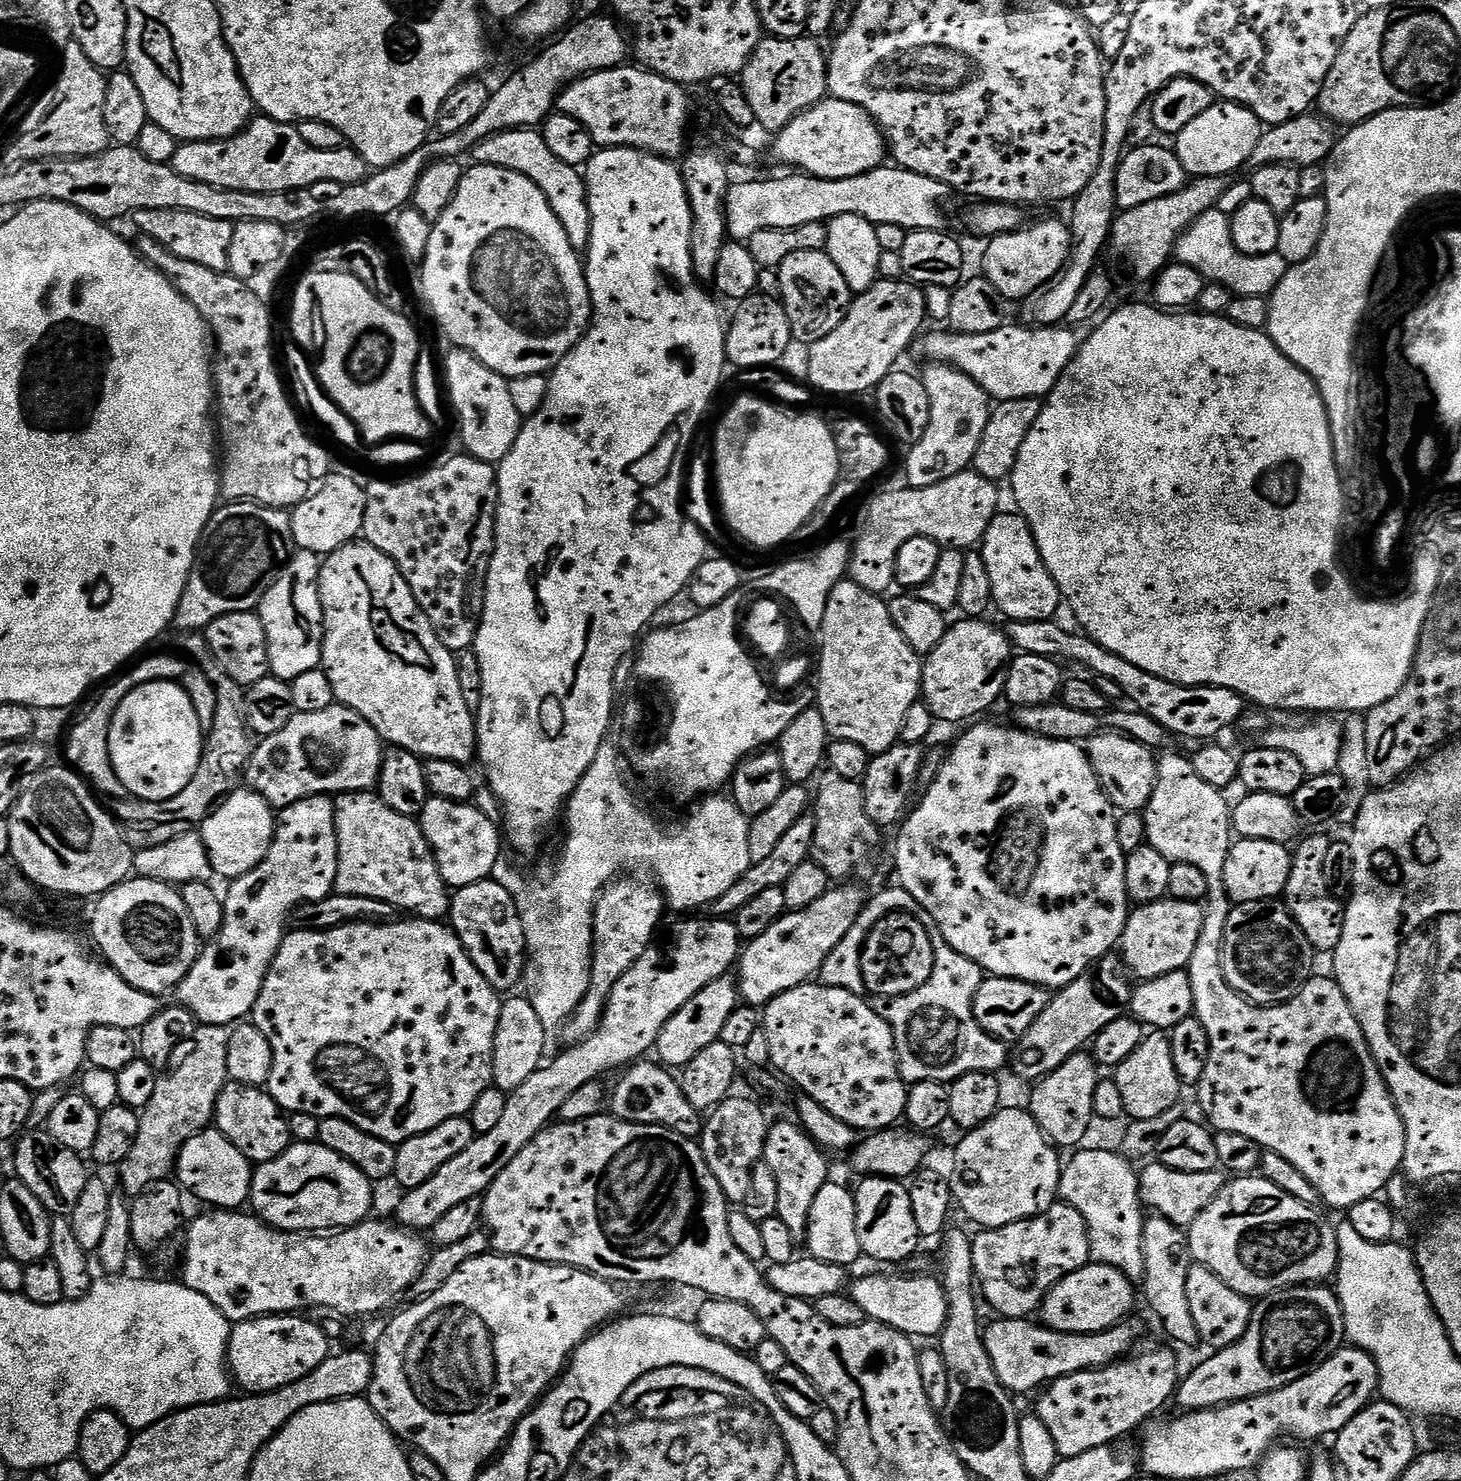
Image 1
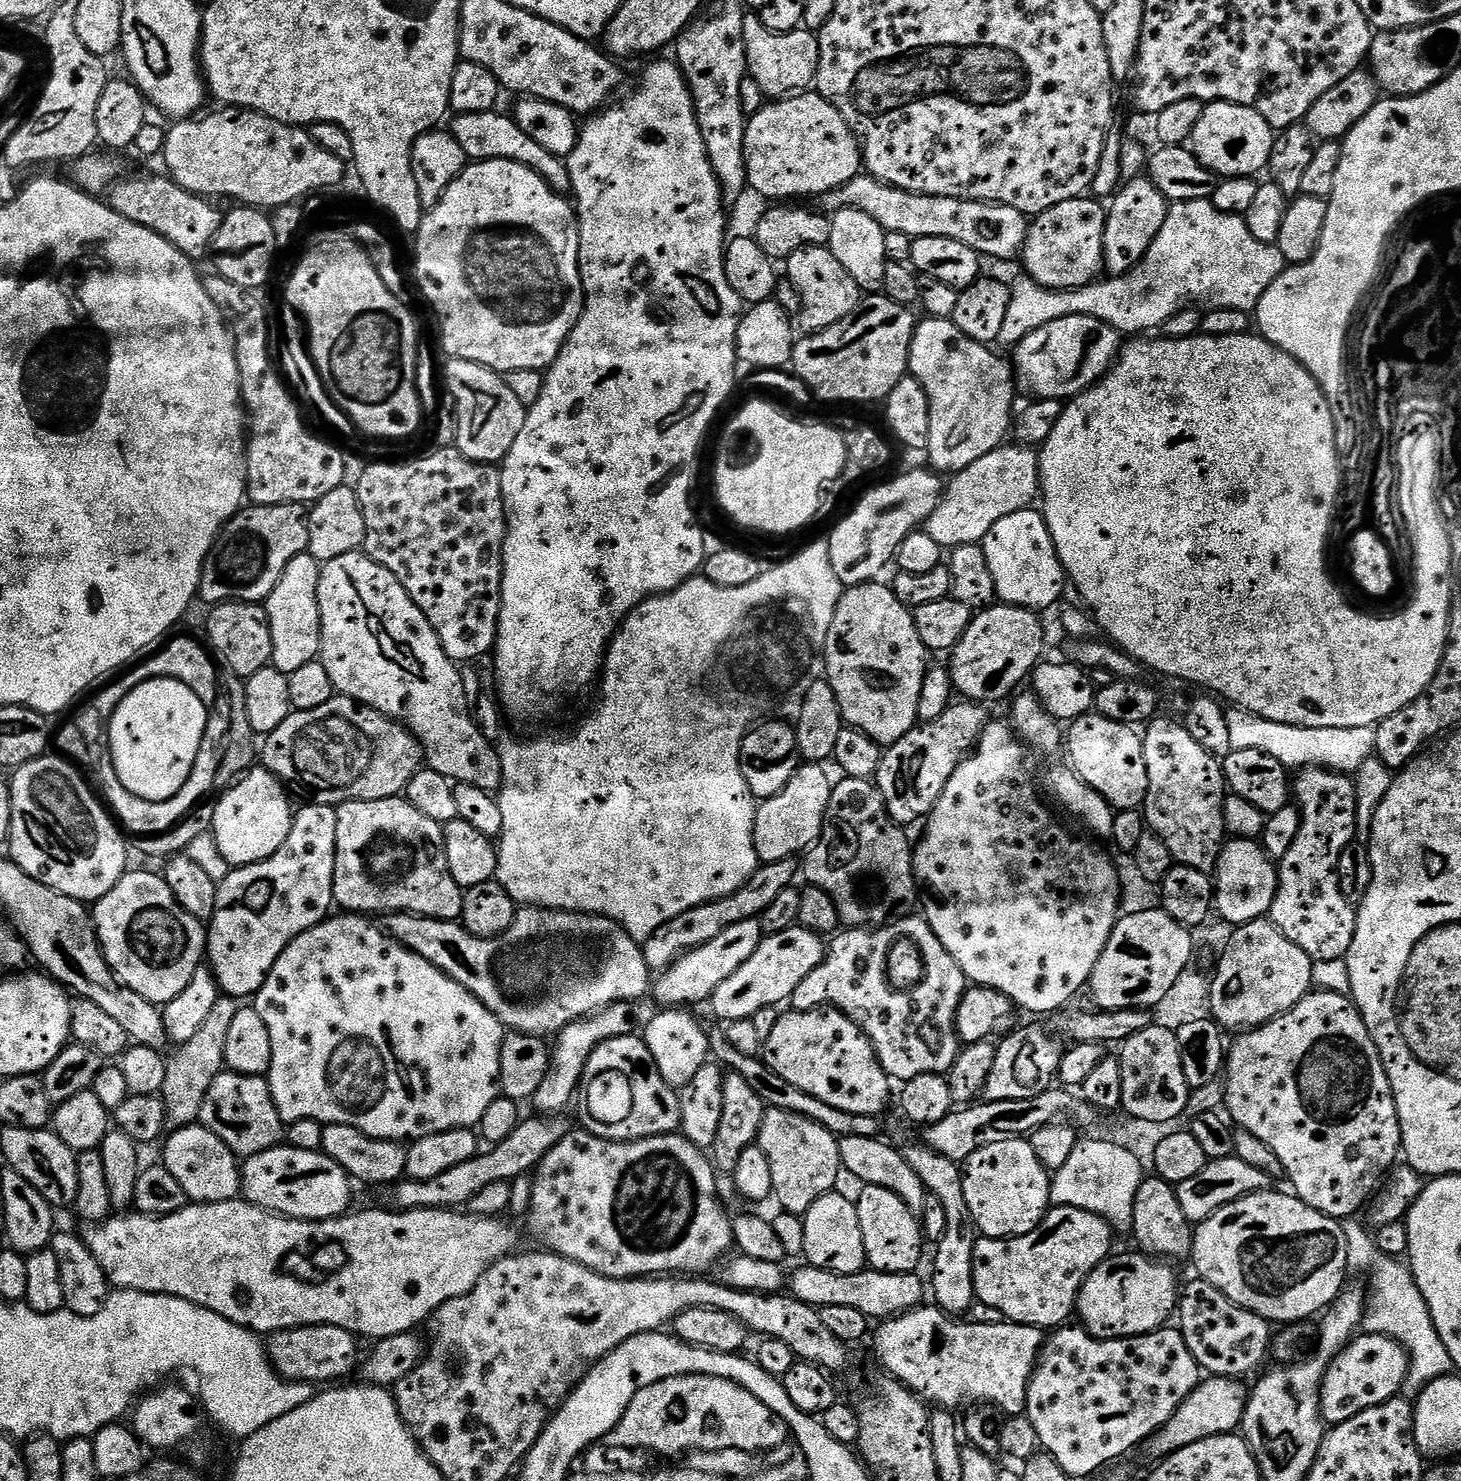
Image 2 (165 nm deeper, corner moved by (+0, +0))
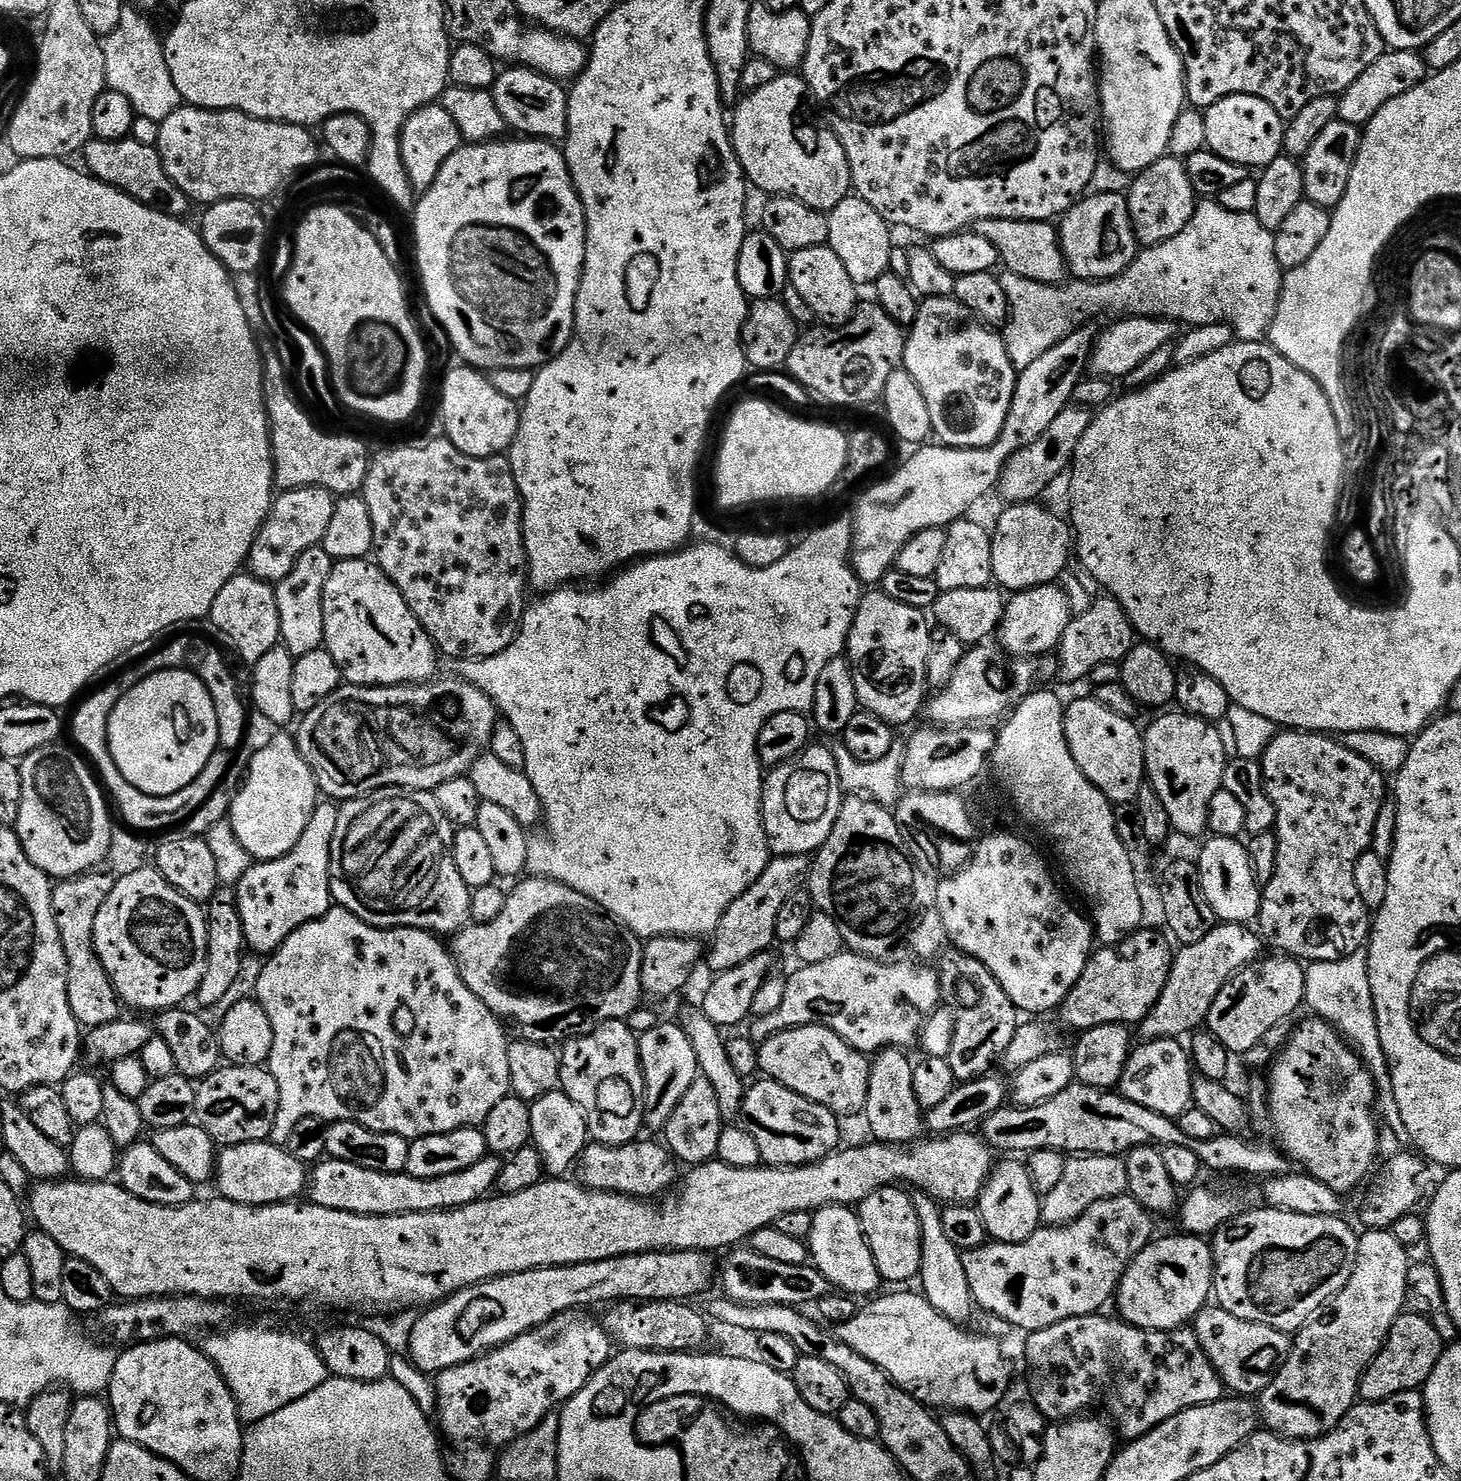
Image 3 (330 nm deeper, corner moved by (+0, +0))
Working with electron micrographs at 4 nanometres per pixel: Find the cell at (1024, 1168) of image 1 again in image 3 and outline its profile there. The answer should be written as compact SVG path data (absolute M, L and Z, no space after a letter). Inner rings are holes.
M1004 1158L1004 1161L993 1167L984 1188L980 1191L978 1207L982 1214L982 1222L986 1226L989 1237L1001 1244L1017 1244L1026 1242L1030 1234L1041 1227L1040 1206L1042 1197L1034 1190L1034 1182L1030 1182L1027 1163L1016 1158Z

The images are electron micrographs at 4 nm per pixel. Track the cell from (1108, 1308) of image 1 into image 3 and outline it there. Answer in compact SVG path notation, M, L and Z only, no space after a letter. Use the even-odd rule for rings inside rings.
M1164 1236L1153 1239L1139 1254L1128 1263L1128 1269L1116 1287L1114 1305L1119 1319L1136 1328L1145 1328L1155 1332L1173 1332L1175 1328L1183 1328L1189 1322L1195 1321L1197 1314L1206 1307L1213 1295L1212 1286L1212 1246L1203 1236Z

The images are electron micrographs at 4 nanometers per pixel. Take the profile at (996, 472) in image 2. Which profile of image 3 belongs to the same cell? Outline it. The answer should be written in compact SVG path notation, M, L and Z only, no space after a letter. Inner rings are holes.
M1079 406L1064 408L1062 414L1058 414L1058 418L1054 418L1054 422L1050 422L1050 426L1046 430L1046 434L1042 434L1042 438L1030 442L1030 446L1022 446L1022 450L1018 450L1008 459L1004 472L1000 475L998 492L1008 499L1009 505L1031 504L1039 501L1041 499L1039 496L1063 472L1065 475L1069 471L1074 454L1078 450L1078 442L1082 442L1082 434L1086 434L1092 417L1093 413L1087 408Z

